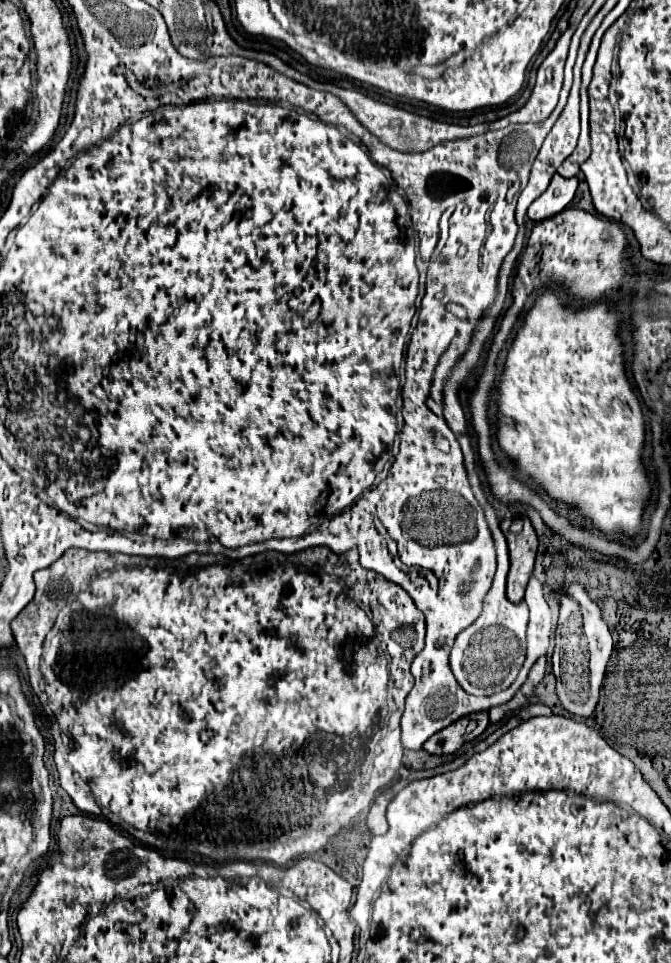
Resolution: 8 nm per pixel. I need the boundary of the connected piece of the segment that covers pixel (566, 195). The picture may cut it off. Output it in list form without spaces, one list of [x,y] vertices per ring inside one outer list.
[[[559,174],[553,176],[549,188],[529,206],[527,216],[535,222],[547,220],[565,210],[565,206],[573,200],[579,180],[577,178],[563,178]]]

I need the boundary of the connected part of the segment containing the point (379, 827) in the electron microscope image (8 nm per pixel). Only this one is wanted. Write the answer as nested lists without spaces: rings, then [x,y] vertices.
[[[381,792],[375,798],[375,802],[369,810],[369,816],[367,816],[367,826],[369,826],[371,834],[385,834],[389,830],[389,824],[387,824],[387,818],[385,818],[387,804],[389,804],[389,800],[385,800],[385,792]]]

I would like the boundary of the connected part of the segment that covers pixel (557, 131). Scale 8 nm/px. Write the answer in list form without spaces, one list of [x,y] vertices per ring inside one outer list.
[[[565,108],[547,134],[537,158],[543,162],[551,162],[551,166],[559,168],[561,162],[575,150],[579,138],[579,112],[573,108]]]

